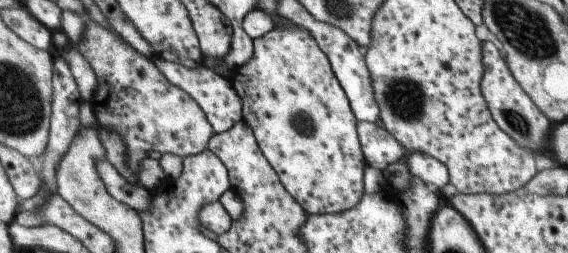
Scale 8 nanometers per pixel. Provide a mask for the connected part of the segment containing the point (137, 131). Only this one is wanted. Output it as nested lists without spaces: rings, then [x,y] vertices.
[[[89,19],[84,40],[77,47],[98,76],[98,92],[90,100],[98,124],[124,136],[129,148],[128,166],[136,176],[150,151],[175,152],[187,157],[209,148],[216,132],[205,109],[190,93],[170,84],[150,57],[144,56],[115,30]]]

